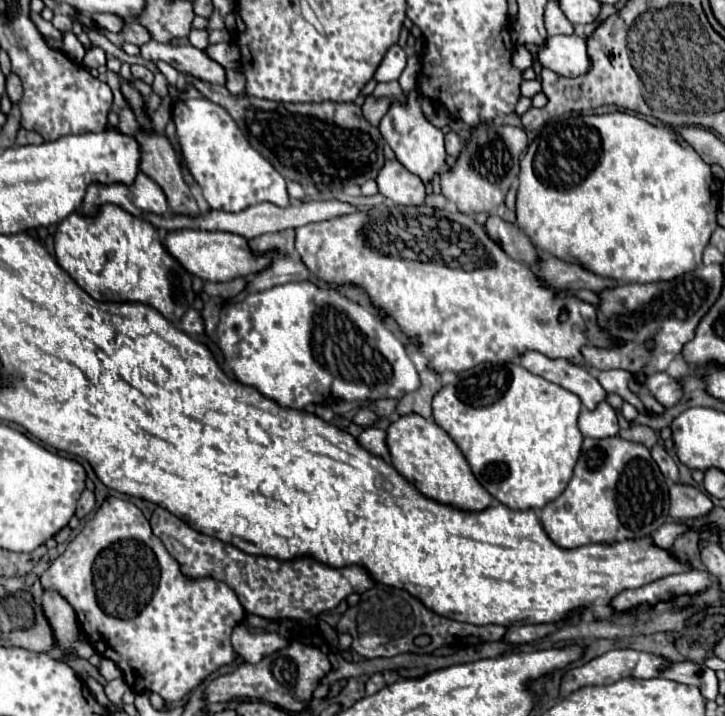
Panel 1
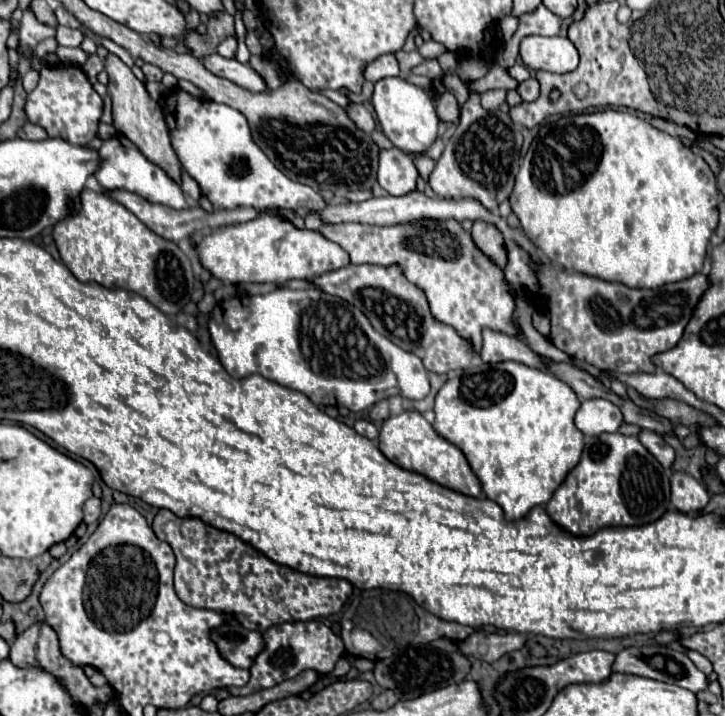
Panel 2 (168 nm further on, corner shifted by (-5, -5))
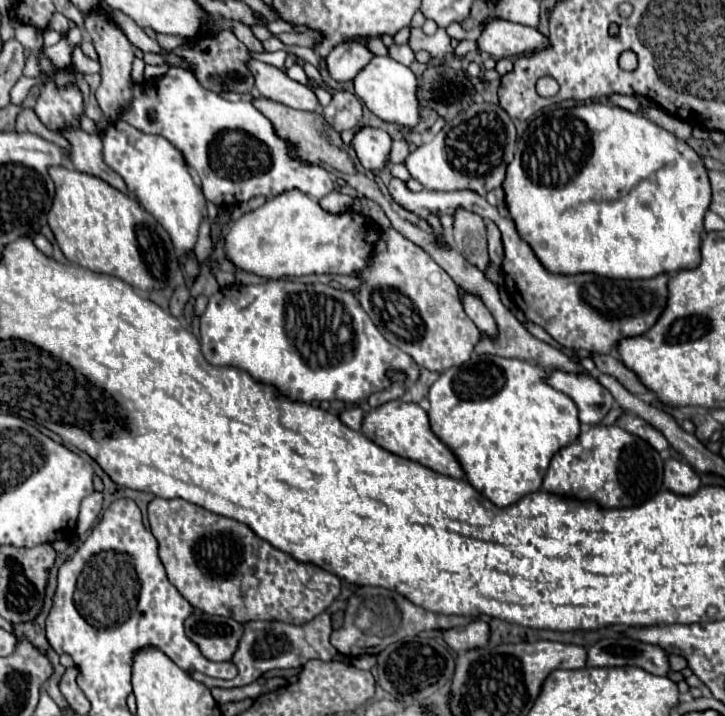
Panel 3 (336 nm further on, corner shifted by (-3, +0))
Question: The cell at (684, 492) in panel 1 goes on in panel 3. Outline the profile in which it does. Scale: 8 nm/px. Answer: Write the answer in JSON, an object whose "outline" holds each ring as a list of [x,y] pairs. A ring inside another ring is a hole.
{"outline":[[[669,458],[665,460],[665,476],[663,476],[663,488],[669,488],[675,494],[693,494],[701,486],[699,474],[681,460]]]}

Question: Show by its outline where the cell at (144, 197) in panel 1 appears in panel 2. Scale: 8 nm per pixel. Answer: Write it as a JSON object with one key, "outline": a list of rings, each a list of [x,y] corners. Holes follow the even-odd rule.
{"outline":[[[113,135],[111,139],[107,139],[103,143],[103,147],[99,151],[103,151],[103,155],[107,155],[107,163],[103,163],[103,167],[99,167],[99,171],[95,173],[95,179],[97,179],[99,187],[103,189],[103,193],[125,189],[125,191],[131,191],[131,193],[147,199],[149,203],[159,203],[159,205],[165,205],[171,209],[187,207],[185,193],[181,191],[181,187],[175,181],[171,181],[161,167],[147,161],[143,157],[143,153],[125,135]]]}

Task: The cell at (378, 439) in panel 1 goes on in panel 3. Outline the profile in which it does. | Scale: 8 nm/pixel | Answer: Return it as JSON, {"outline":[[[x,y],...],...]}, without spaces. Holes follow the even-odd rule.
{"outline":[[[359,406],[347,408],[347,410],[343,410],[343,412],[339,414],[339,420],[341,420],[345,426],[349,426],[351,430],[359,430],[359,428],[361,428],[361,420],[363,420],[363,410],[361,410]]]}

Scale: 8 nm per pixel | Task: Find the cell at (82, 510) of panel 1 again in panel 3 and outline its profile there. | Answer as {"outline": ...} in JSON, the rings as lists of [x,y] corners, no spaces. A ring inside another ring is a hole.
{"outline":[[[93,492],[81,502],[81,512],[79,512],[79,520],[77,520],[77,534],[85,534],[95,524],[101,508],[103,508],[103,494],[101,492]]]}

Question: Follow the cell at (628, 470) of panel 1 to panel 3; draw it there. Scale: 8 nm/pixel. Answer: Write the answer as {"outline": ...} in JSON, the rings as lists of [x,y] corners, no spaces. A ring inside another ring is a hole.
{"outline":[[[591,426],[575,442],[561,448],[543,478],[543,490],[579,500],[595,500],[603,508],[629,508],[655,496],[663,486],[663,460],[659,452],[619,426]]]}

